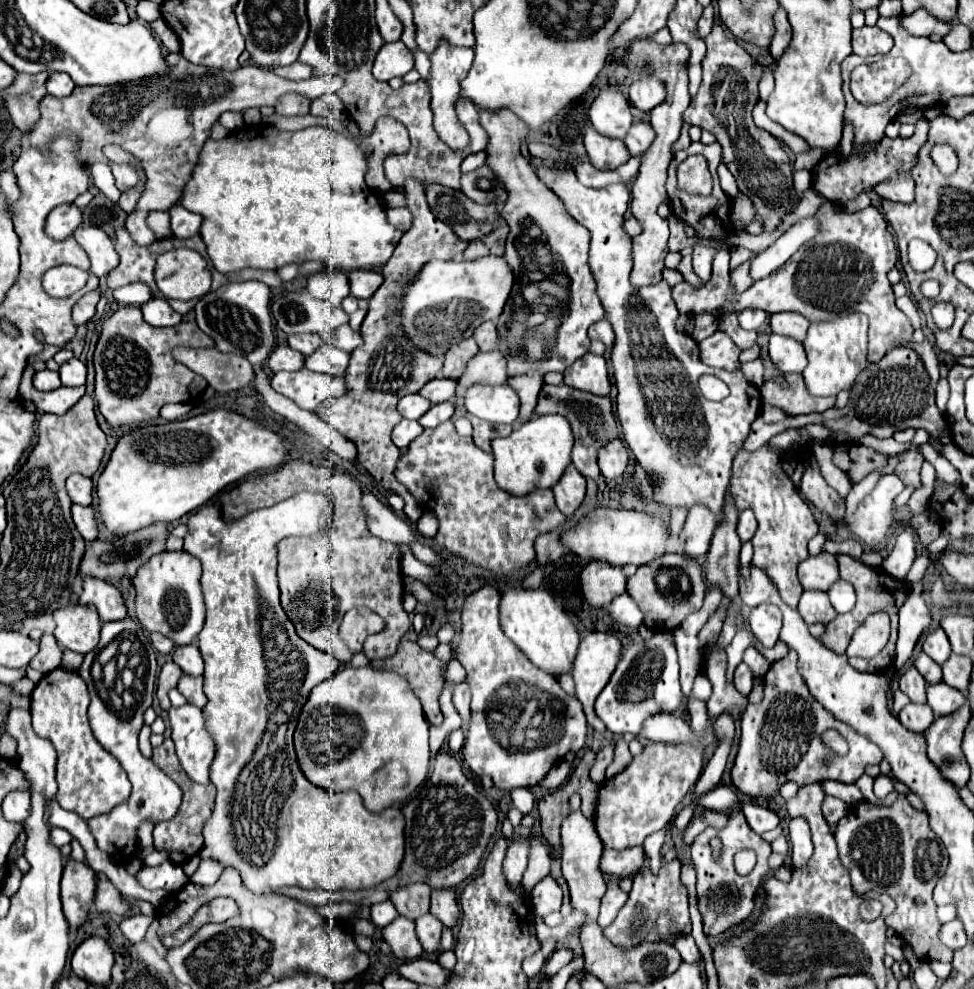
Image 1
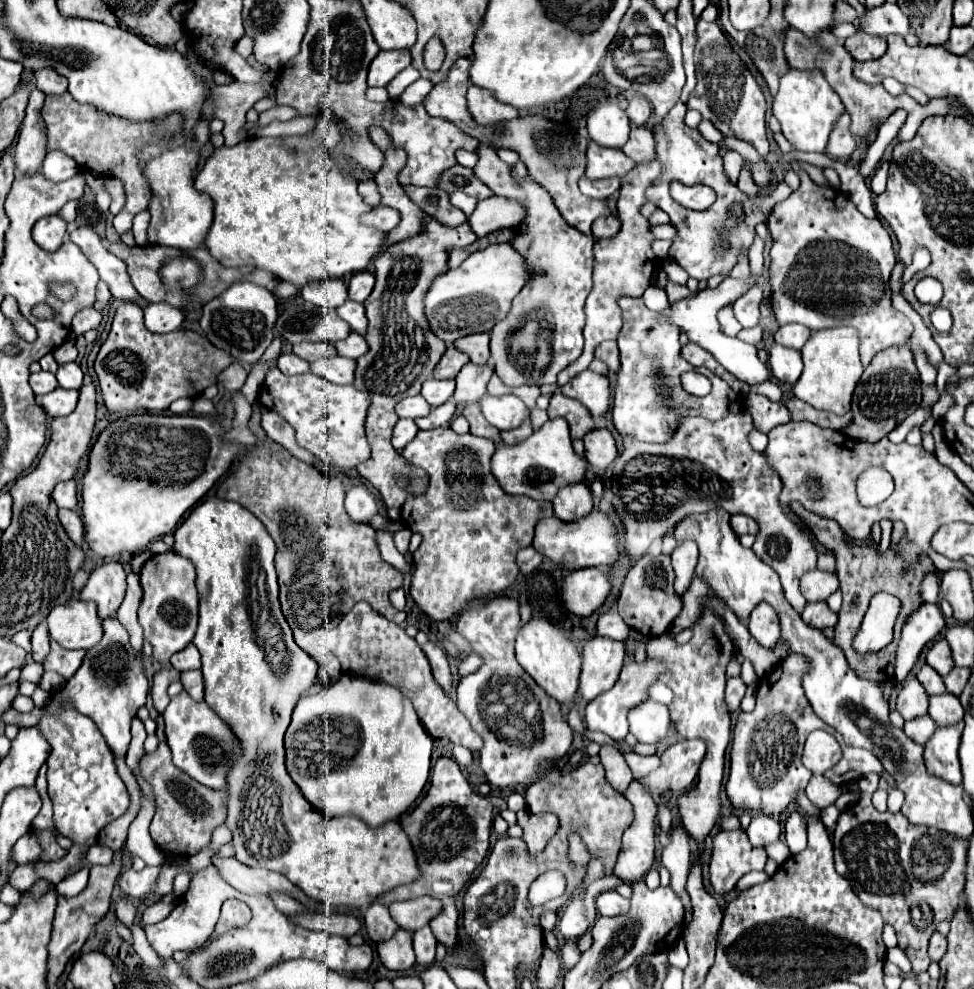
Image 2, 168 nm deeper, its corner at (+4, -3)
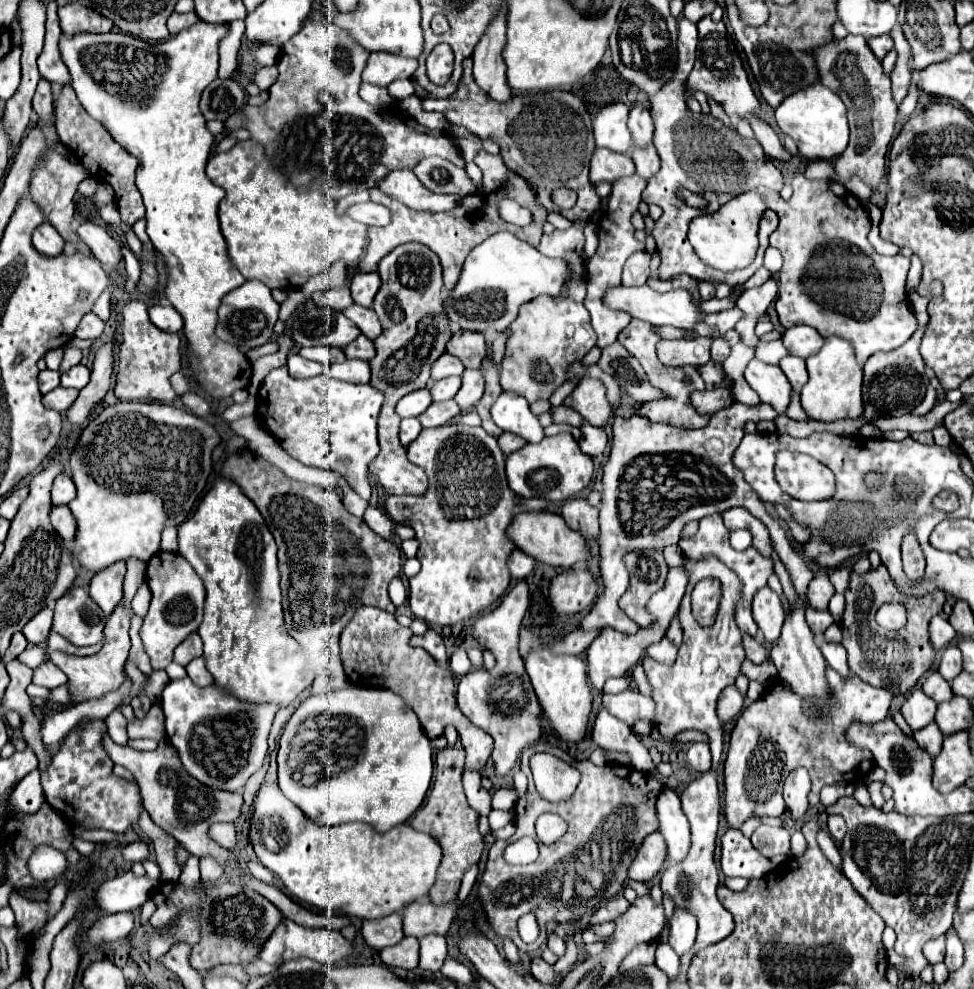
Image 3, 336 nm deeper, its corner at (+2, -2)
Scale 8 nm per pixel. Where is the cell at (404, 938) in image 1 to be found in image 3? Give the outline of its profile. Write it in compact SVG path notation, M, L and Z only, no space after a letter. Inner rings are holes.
M403 938L399 944L381 950L383 964L391 968L413 970L419 964L419 942L417 938Z

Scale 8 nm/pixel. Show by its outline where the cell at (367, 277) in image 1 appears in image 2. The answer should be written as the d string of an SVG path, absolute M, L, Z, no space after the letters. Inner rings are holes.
M359 271L349 281L349 299L363 303L375 287L375 277L371 271Z

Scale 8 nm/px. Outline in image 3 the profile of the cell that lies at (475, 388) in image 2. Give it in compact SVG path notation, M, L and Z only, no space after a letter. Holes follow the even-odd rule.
M465 370L461 378L463 378L463 384L461 384L459 392L455 394L455 402L459 404L461 410L469 410L483 396L483 390L485 390L483 372L481 370Z

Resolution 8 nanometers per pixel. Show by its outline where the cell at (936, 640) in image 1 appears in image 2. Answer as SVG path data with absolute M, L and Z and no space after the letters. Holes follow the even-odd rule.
M941 637L937 639L929 651L927 651L927 663L941 675L945 677L955 665L953 665L953 657L951 657L951 649L949 649L949 643Z

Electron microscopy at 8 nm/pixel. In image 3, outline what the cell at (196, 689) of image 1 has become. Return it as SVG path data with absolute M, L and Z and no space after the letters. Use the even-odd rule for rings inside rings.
M195 658L193 662L189 662L187 664L187 674L199 686L211 686L213 684L213 676L205 668L205 660L203 658Z

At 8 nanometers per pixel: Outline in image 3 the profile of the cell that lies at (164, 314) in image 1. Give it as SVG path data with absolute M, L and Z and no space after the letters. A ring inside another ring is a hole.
M157 304L149 308L151 322L165 332L179 332L183 328L181 314L171 304Z

